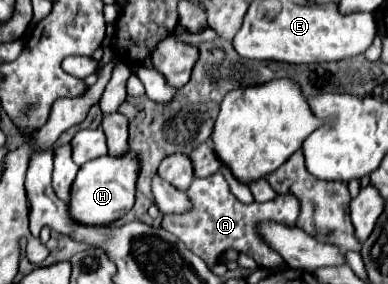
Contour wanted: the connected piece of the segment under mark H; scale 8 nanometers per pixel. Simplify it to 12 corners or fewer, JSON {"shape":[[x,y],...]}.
{"shape":[[137,154],[79,168],[71,216],[111,224],[135,204]]}

